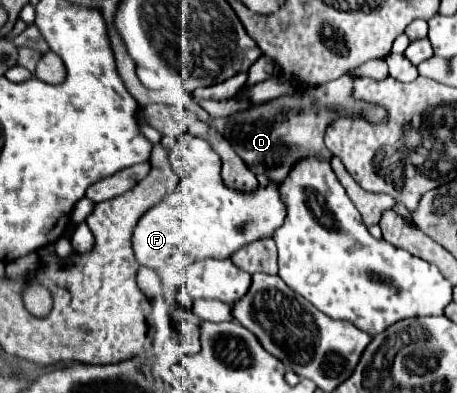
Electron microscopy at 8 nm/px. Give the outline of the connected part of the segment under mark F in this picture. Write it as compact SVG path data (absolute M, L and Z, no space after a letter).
M182 134L168 154L170 154L170 164L176 170L180 182L172 194L164 196L162 202L158 202L154 208L150 208L138 220L132 242L134 242L134 252L136 252L138 262L142 266L152 268L162 278L164 288L168 292L174 292L184 286L184 280L186 280L184 274L192 262L196 262L200 258L208 258L208 256L210 258L228 258L236 250L240 250L256 240L272 238L274 232L284 224L286 204L282 202L280 192L278 192L280 182L270 180L266 188L258 186L254 192L238 192L238 190L224 186L224 182L220 178L220 156L210 148L210 144L204 138L198 138L192 134Z

